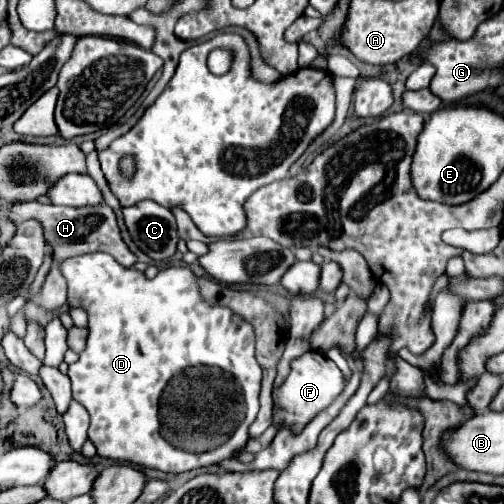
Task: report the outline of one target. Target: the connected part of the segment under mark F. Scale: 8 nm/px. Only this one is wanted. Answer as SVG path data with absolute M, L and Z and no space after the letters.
M310 350L290 362L290 374L278 388L272 390L272 400L274 400L274 420L272 422L280 424L280 428L288 428L292 434L302 432L304 426L316 414L320 414L340 396L344 386L346 386L346 380L340 368L330 358L326 358L326 354Z

